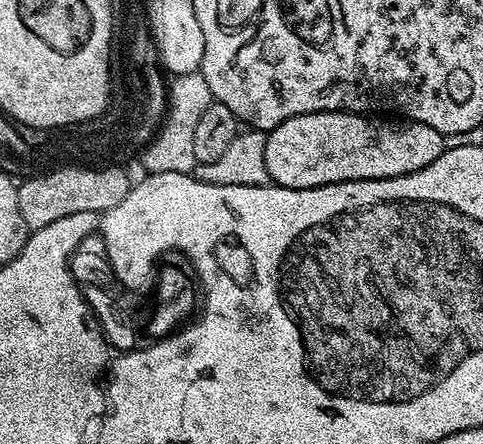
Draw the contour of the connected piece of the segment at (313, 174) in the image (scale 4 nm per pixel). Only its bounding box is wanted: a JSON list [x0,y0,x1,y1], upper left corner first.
[264,110,445,190]

